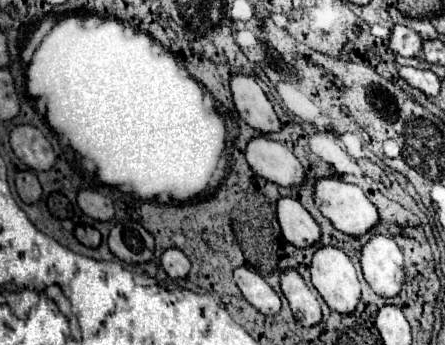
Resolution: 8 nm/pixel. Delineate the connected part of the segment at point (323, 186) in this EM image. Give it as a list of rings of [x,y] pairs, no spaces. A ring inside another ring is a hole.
[[[336,178],[316,180],[314,202],[332,226],[348,236],[360,236],[378,222],[378,210],[364,192]]]

